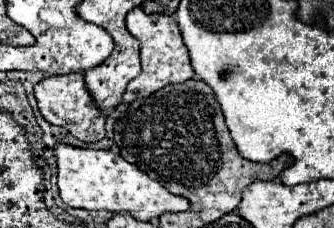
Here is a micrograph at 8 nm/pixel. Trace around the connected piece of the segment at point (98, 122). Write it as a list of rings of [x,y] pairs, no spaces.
[[[74,72],[74,74],[66,74],[66,76],[48,76],[34,86],[34,96],[38,100],[38,110],[44,116],[44,120],[54,126],[66,128],[68,132],[72,132],[74,138],[78,138],[82,142],[98,142],[106,136],[104,134],[106,114],[102,114],[98,110],[94,98],[90,96],[90,92],[84,84],[84,74]]]

